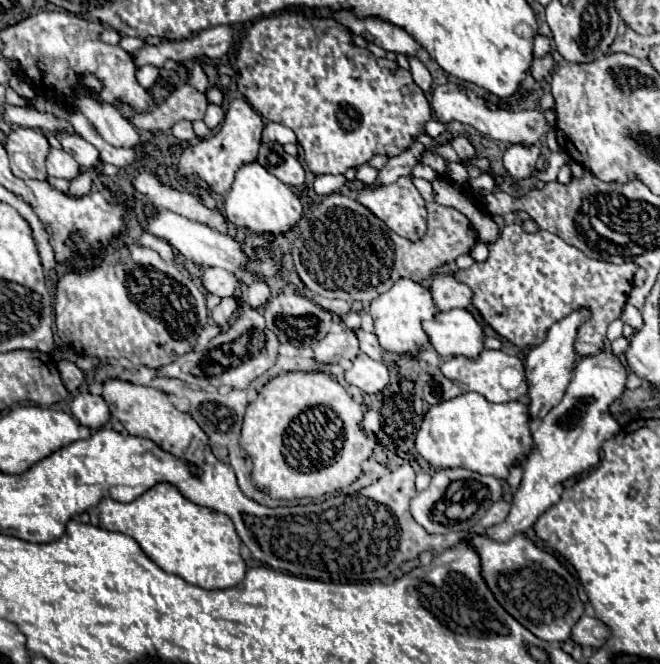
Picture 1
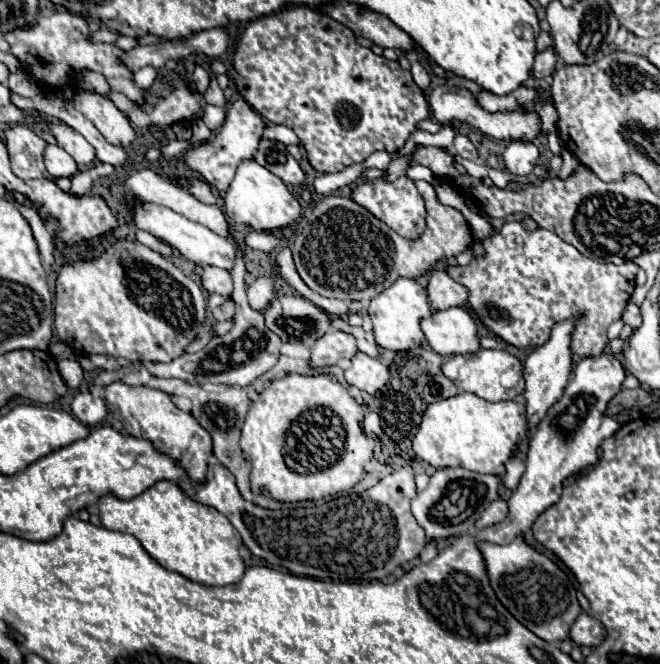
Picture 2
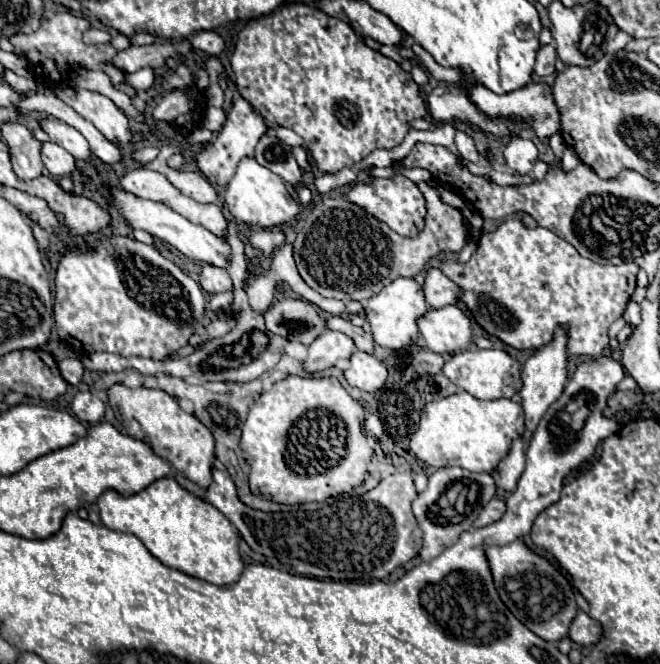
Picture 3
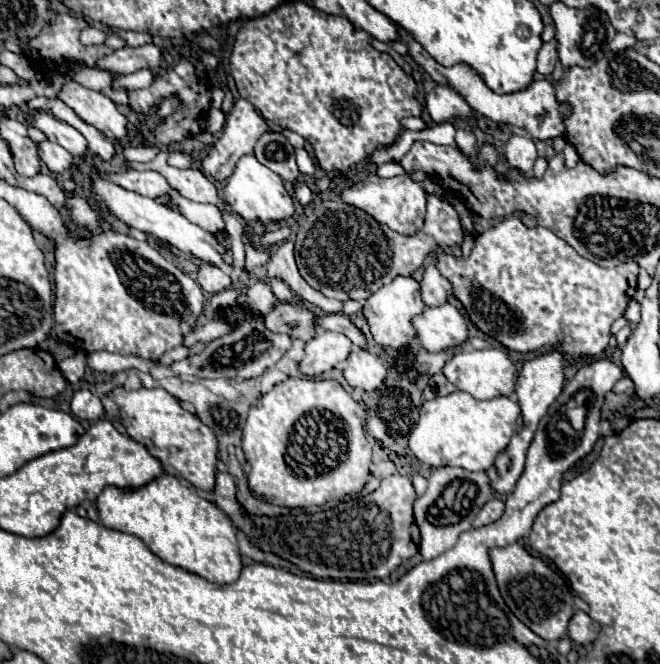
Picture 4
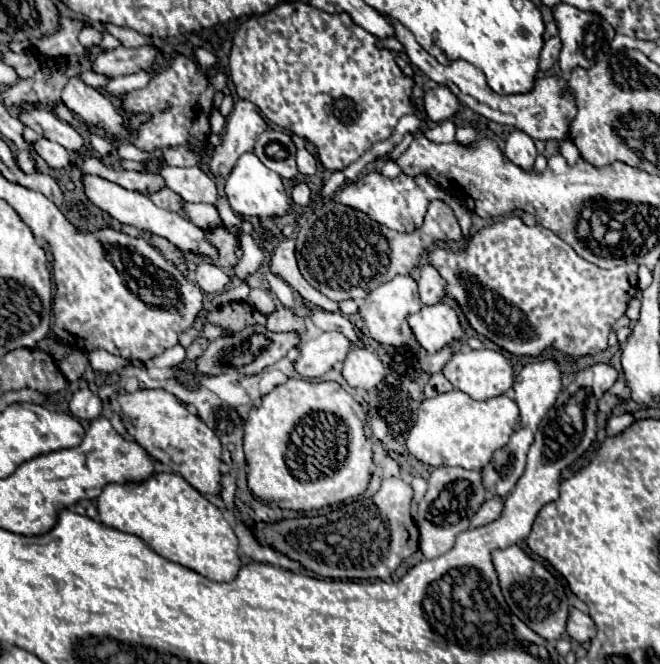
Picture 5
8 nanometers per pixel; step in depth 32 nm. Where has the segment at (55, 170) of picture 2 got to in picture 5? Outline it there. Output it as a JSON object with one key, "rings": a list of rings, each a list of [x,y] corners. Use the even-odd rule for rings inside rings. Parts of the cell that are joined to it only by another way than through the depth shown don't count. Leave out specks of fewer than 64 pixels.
{"rings":[[[40,138],[40,140],[32,142],[32,146],[34,146],[34,150],[48,162],[50,168],[60,170],[60,168],[64,168],[64,166],[70,164],[70,154],[68,154],[68,150],[66,150],[64,146],[60,146],[60,144],[48,140],[48,138]]]}

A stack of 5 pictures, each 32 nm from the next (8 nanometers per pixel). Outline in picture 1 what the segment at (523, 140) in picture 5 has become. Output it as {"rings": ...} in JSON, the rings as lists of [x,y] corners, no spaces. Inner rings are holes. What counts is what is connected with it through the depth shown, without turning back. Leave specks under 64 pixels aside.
{"rings":[[[510,144],[508,150],[504,152],[504,168],[516,182],[520,182],[532,176],[539,155],[540,149],[535,145]]]}

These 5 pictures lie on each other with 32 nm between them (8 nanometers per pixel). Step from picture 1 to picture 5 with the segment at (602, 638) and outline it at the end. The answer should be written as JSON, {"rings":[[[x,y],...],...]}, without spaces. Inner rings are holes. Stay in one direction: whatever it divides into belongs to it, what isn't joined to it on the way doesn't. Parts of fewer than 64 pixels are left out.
{"rings":[[[574,606],[568,610],[568,624],[566,624],[566,632],[570,638],[574,638],[576,642],[588,642],[594,634],[596,634],[596,626],[592,622],[592,618],[580,610],[576,610]]]}

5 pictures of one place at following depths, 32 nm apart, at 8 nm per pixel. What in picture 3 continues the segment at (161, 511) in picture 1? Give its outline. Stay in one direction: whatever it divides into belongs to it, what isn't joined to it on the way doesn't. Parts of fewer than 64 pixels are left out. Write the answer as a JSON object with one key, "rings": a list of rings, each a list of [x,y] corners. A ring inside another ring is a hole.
{"rings":[[[160,478],[142,492],[130,496],[106,490],[96,504],[106,528],[134,534],[162,564],[170,568],[218,586],[238,582],[244,570],[238,550],[238,532],[232,522],[218,508],[184,488],[176,478]]]}

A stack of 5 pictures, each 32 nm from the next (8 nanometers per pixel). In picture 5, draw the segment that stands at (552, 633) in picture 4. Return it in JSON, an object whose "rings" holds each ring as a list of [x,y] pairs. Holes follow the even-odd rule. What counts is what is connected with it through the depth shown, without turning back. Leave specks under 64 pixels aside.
{"rings":[[[510,546],[506,550],[496,550],[492,554],[492,562],[498,572],[502,594],[510,606],[510,610],[536,634],[546,640],[558,640],[566,630],[568,618],[568,596],[558,578],[554,578],[542,564],[532,560],[518,546]]]}

